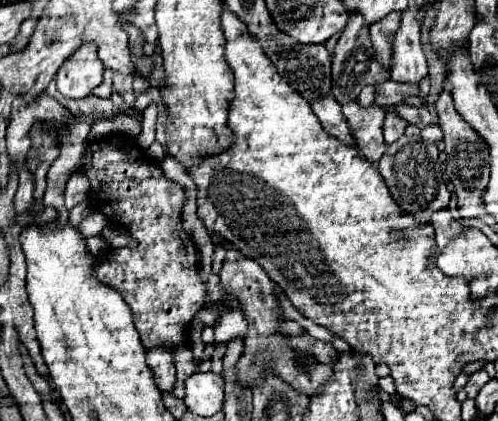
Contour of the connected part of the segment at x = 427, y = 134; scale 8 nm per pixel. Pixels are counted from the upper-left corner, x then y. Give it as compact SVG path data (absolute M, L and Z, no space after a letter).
M427 125L421 129L421 137L427 139L427 141L433 141L433 143L439 143L443 139L443 133L437 125Z

